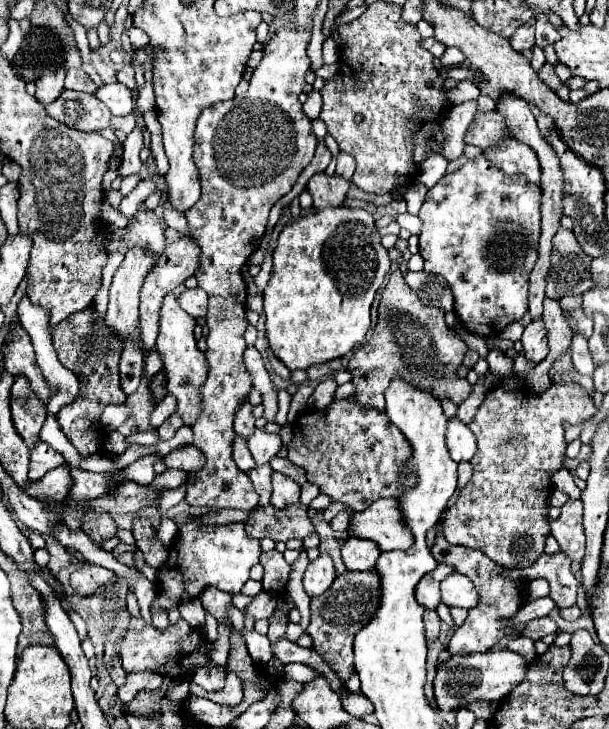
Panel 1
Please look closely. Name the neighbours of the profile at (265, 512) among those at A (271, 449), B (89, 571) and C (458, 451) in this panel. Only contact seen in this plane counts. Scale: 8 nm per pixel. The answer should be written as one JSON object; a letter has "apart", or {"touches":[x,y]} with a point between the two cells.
{"A":"apart","B":"apart","C":"apart"}

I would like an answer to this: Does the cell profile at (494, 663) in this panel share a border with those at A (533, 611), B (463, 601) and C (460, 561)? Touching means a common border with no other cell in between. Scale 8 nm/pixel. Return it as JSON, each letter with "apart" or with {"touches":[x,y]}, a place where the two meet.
{"A":"apart","B":"apart","C":{"touches":[470,653]}}

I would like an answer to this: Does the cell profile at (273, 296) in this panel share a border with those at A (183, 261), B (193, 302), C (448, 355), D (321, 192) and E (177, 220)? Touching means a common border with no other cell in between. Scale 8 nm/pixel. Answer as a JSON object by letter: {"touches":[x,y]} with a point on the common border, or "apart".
{"A":"apart","B":"apart","C":{"touches":[361,343]},"D":{"touches":[327,207]},"E":"apart"}

